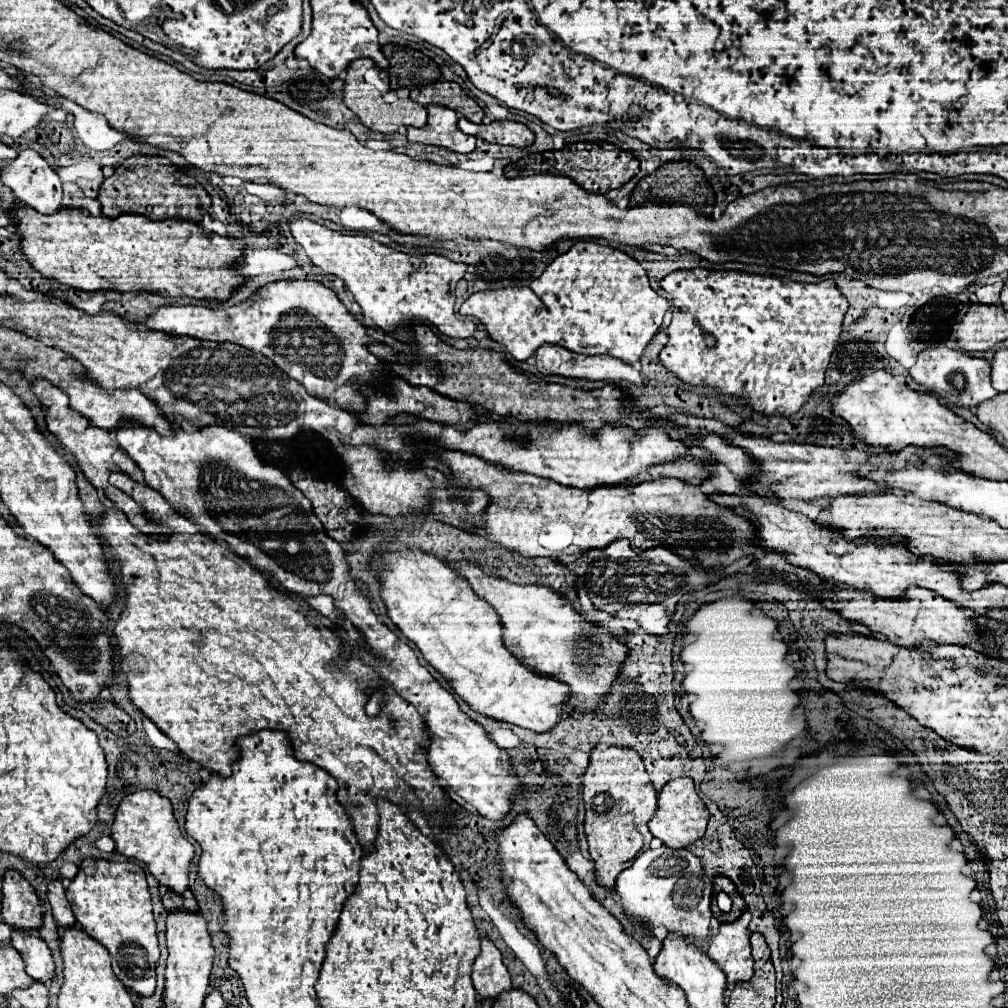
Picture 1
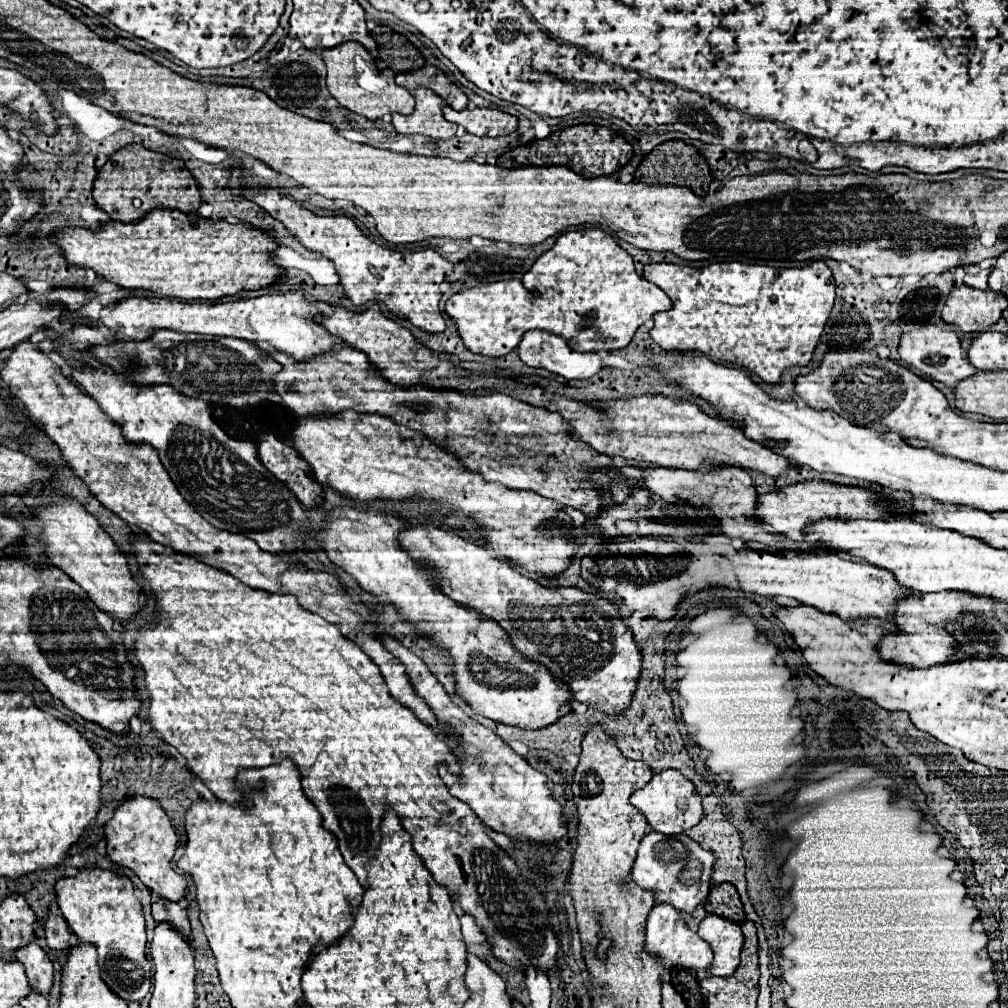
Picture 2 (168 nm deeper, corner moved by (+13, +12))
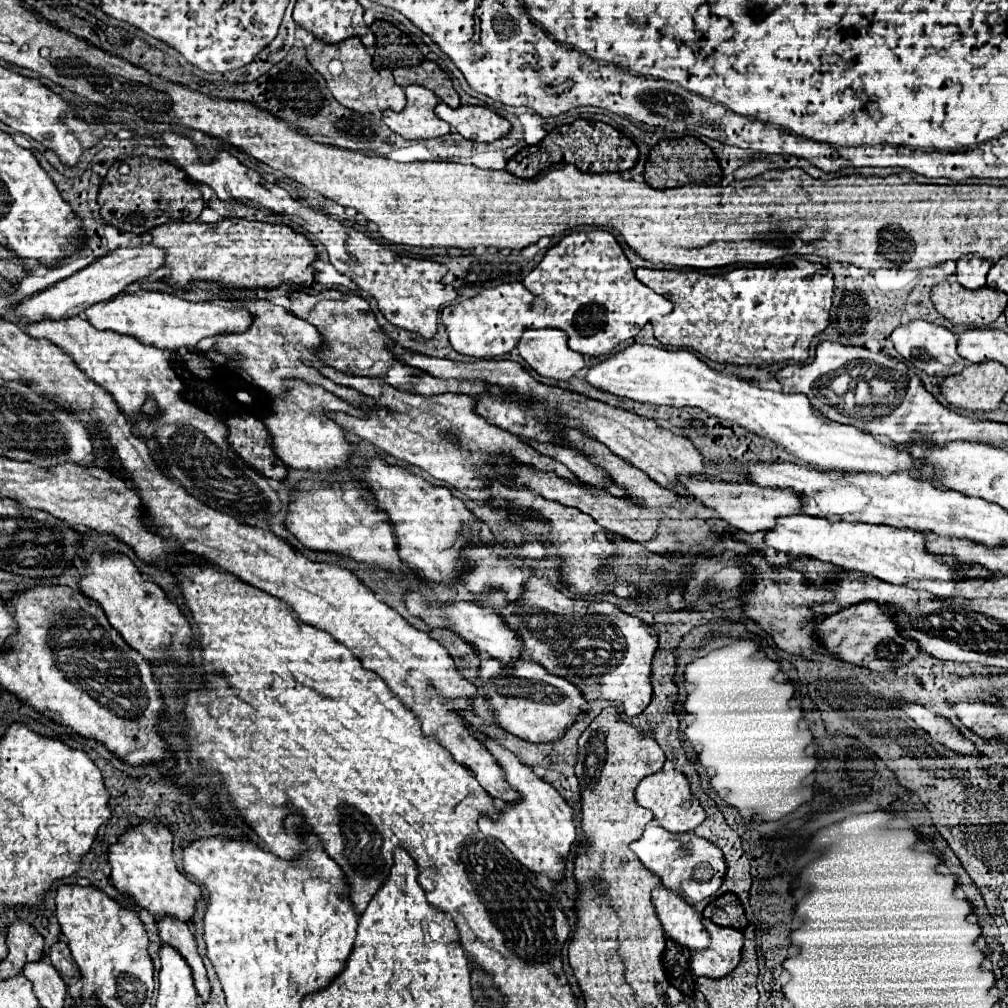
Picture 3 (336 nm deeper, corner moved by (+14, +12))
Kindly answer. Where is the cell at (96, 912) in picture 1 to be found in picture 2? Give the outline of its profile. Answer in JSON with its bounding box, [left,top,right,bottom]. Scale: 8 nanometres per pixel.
[55,866,151,1002]

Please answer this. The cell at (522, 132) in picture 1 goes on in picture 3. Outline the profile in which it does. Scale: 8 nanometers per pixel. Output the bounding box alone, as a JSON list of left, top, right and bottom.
[436,102,510,142]

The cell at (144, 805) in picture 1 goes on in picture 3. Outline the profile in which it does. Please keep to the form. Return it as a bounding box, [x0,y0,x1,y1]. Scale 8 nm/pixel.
[108,822,202,922]

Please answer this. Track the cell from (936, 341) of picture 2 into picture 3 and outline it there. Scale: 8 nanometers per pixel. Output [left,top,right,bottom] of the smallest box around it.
[890,320,966,380]

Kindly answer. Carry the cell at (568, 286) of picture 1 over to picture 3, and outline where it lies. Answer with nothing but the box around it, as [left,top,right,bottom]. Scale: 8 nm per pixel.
[442,230,672,360]

